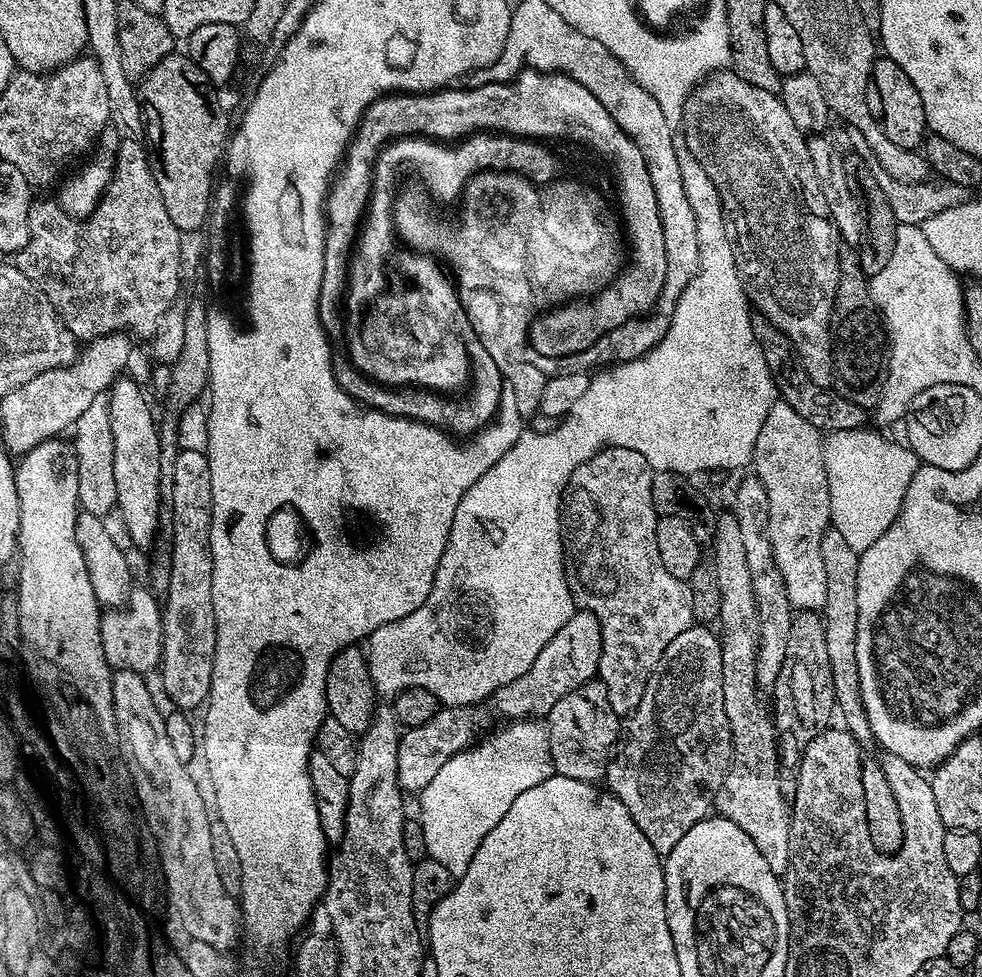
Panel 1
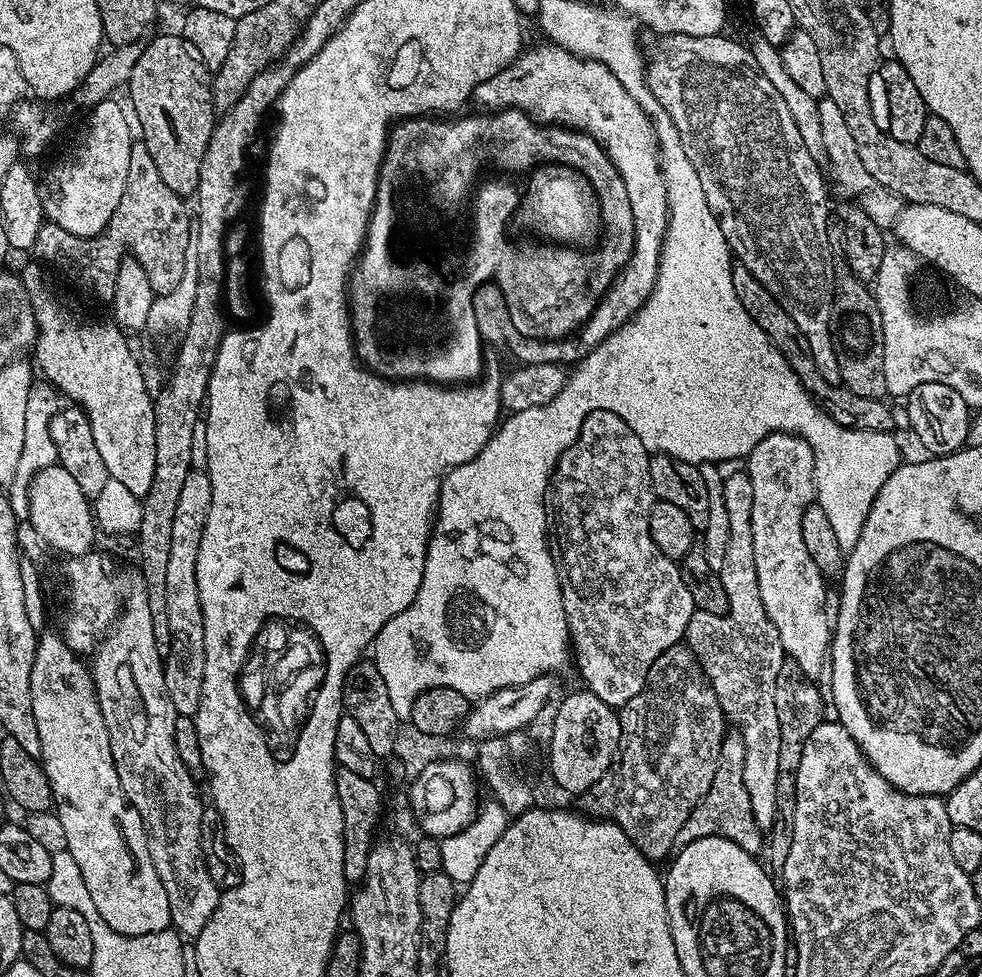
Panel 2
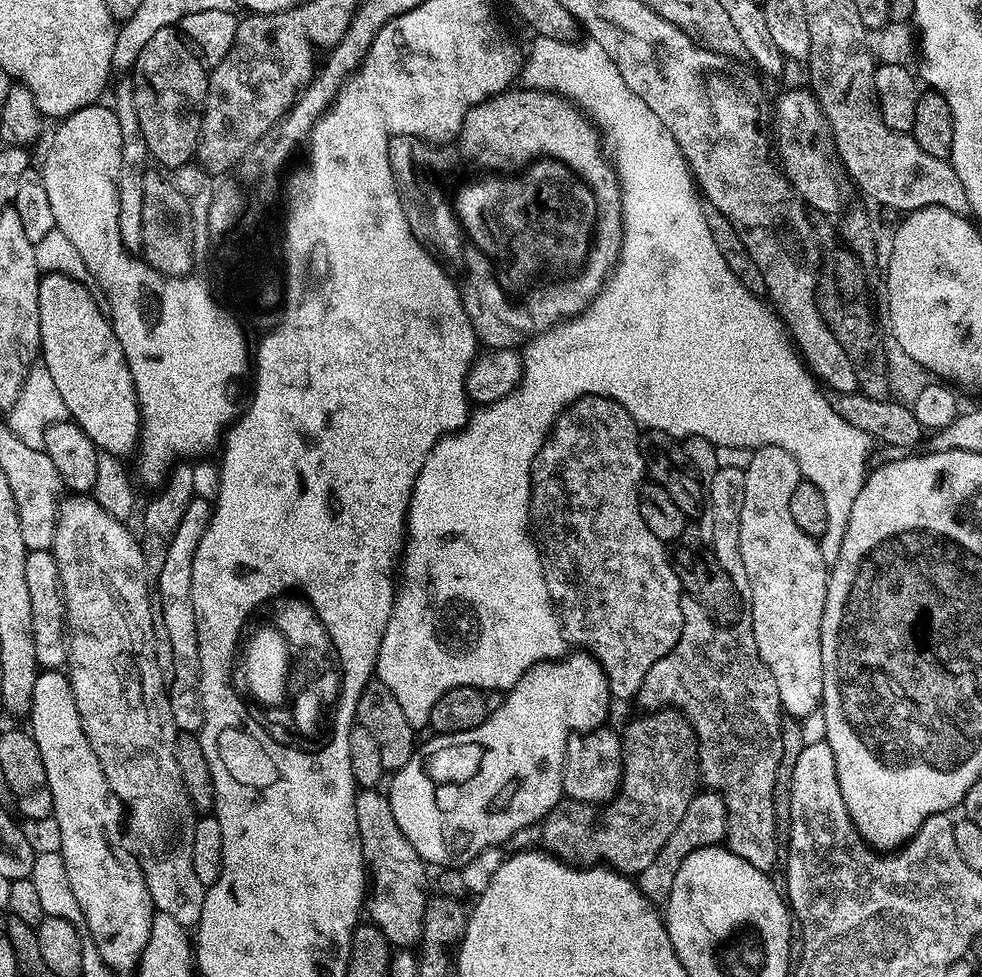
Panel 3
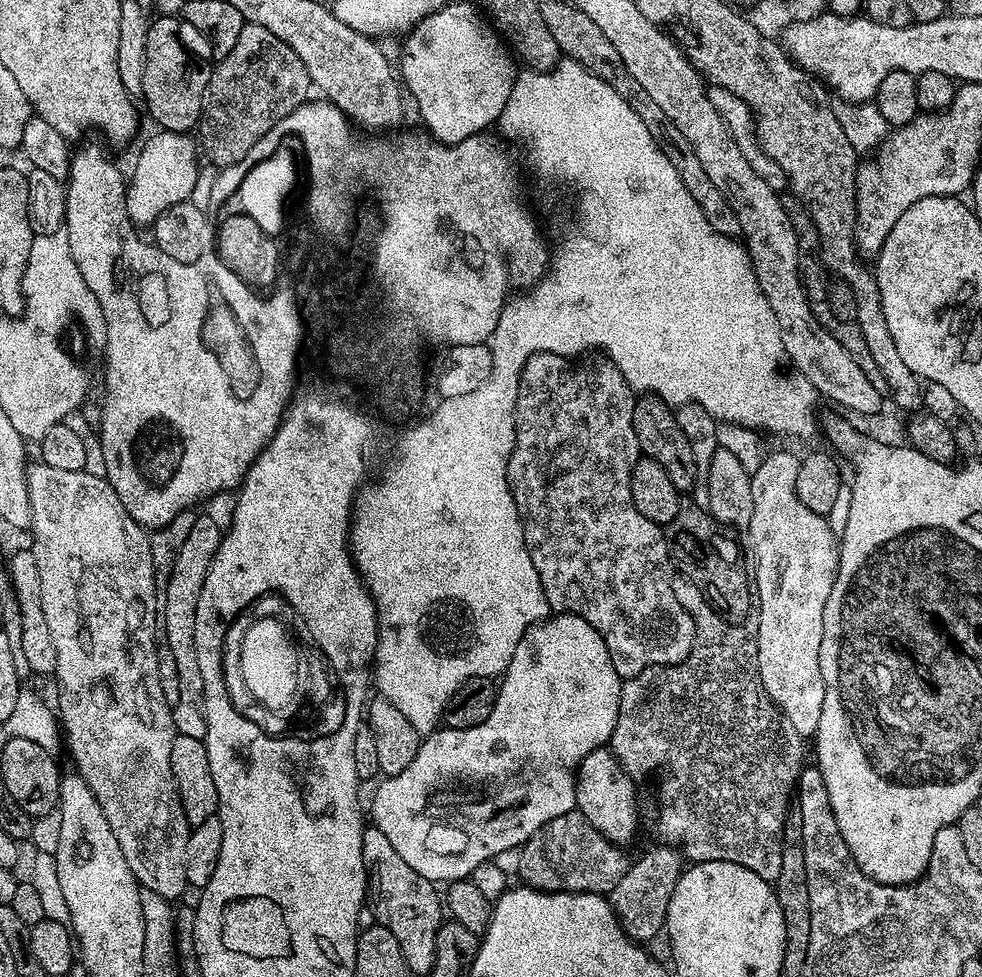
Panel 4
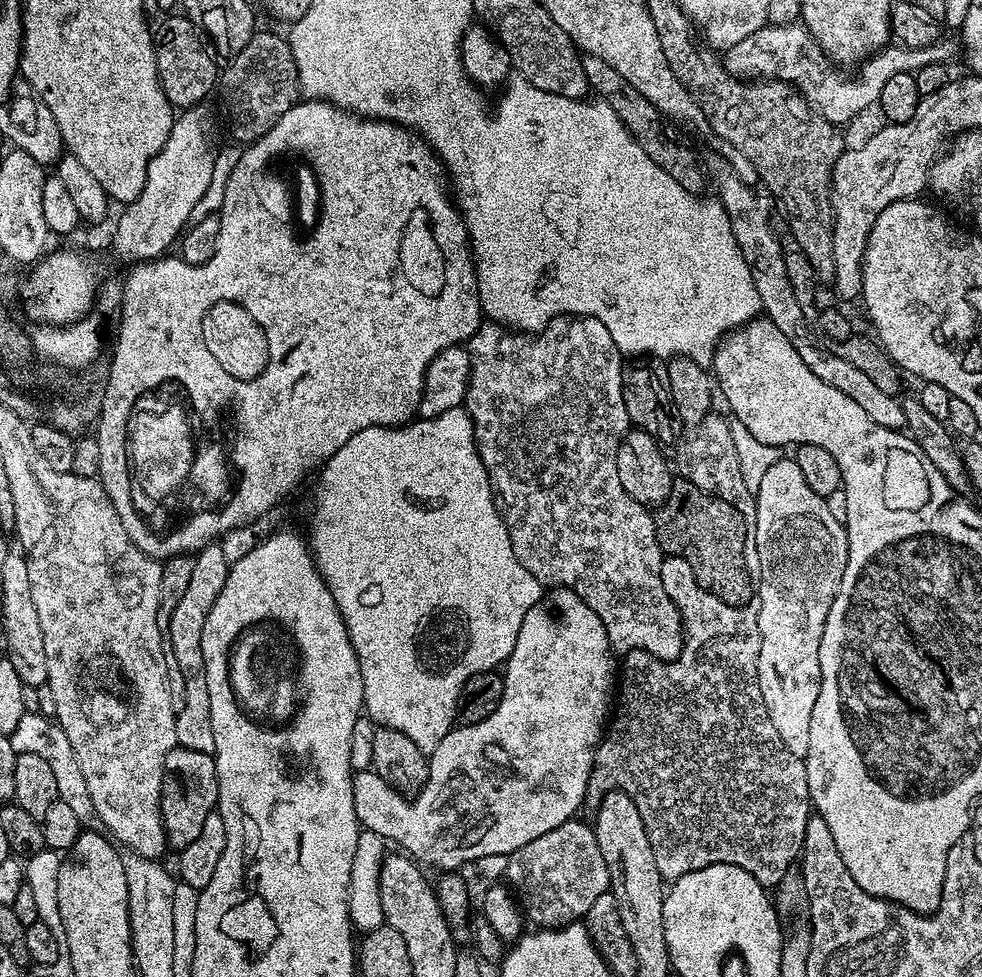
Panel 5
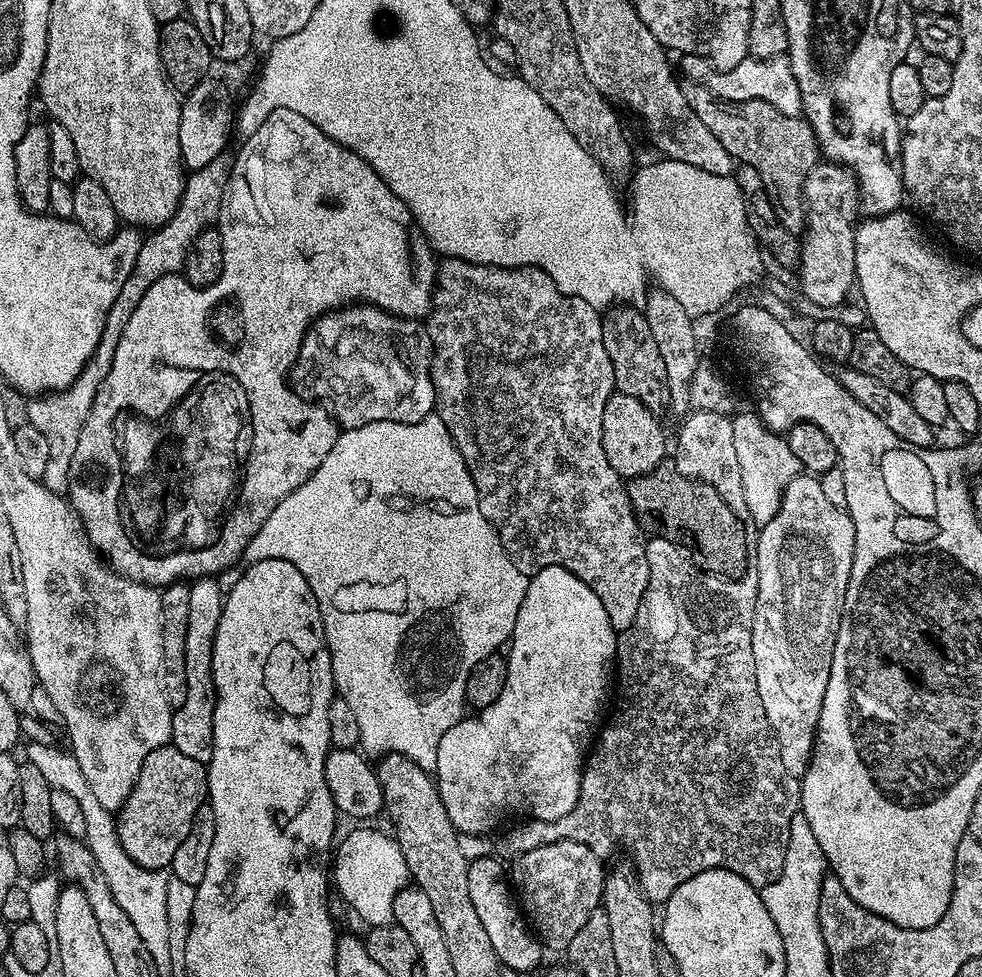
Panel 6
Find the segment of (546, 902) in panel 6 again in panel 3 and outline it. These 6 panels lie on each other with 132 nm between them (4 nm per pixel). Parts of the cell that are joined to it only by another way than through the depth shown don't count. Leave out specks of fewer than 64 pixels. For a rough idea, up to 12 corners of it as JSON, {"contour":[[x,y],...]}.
{"contour":[[665,706],[622,731],[611,800],[561,799],[542,844],[639,877],[698,791],[696,731]]}

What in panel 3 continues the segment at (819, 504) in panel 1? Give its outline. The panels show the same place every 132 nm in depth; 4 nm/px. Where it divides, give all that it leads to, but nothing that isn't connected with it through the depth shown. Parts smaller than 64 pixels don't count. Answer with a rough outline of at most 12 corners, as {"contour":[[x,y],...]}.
{"contour":[[794,458],[744,469],[738,550],[780,707],[821,707],[830,575],[790,518]]}

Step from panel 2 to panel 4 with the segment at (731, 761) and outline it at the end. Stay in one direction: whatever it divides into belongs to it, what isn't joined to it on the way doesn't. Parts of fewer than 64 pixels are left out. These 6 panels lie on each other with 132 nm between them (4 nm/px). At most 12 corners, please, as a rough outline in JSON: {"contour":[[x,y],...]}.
{"contour":[[678,848],[629,863],[610,893],[631,940],[665,931],[686,867]]}

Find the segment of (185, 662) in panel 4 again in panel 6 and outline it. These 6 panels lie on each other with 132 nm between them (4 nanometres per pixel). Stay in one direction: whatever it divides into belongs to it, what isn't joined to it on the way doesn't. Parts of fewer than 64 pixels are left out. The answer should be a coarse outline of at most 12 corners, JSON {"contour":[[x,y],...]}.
{"contour":[[219,579],[191,581],[186,702],[171,747],[207,765],[214,750],[212,643]]}

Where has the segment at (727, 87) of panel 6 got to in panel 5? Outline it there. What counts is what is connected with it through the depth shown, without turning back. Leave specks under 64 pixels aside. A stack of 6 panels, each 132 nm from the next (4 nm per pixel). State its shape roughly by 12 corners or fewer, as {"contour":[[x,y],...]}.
{"contour":[[803,23],[765,24],[723,53],[731,76],[791,84],[845,126],[889,78],[958,56],[955,39],[885,46],[860,80]]}

